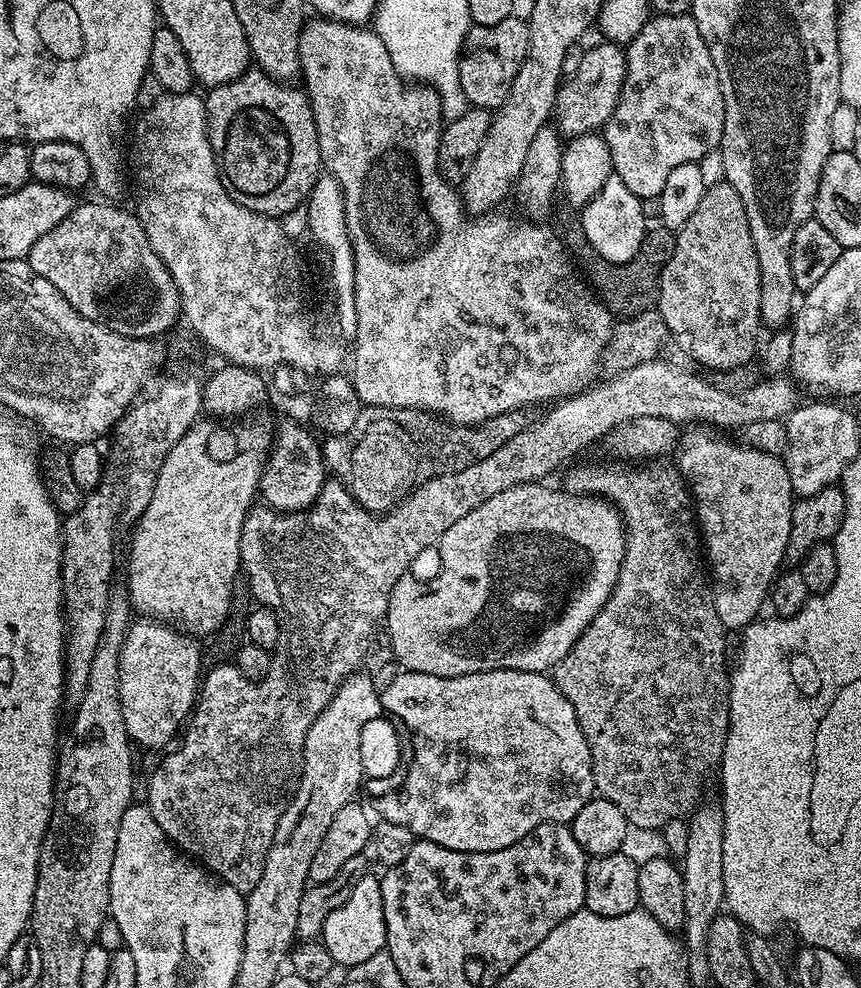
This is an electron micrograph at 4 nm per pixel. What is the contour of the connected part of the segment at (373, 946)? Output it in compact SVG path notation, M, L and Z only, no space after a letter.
M366 874L350 890L346 902L338 906L326 917L319 939L330 950L333 965L340 964L348 970L355 970L366 958L374 958L374 954L385 951L388 939L386 938L386 914L382 906L382 886L380 876Z

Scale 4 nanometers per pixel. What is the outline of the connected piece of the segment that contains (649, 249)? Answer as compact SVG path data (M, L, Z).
M572 222L565 232L562 232L562 240L570 253L571 259L578 265L583 279L589 288L596 294L597 300L612 304L617 311L639 311L652 304L652 280L656 280L656 272L660 272L660 264L674 254L676 245L675 235L663 226L656 226L653 230L645 231L642 246L638 246L638 254L630 258L630 262L610 262L590 246L590 242L584 233L584 227L579 222Z

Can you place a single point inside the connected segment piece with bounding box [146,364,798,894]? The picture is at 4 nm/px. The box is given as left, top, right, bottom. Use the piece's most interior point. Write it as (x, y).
(327, 572)

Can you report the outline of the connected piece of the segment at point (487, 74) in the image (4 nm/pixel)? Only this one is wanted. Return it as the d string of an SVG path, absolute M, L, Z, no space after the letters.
M513 14L498 26L473 26L468 29L460 51L460 85L473 108L495 110L508 100L510 86L522 70L522 62L530 46L530 30L527 19Z

